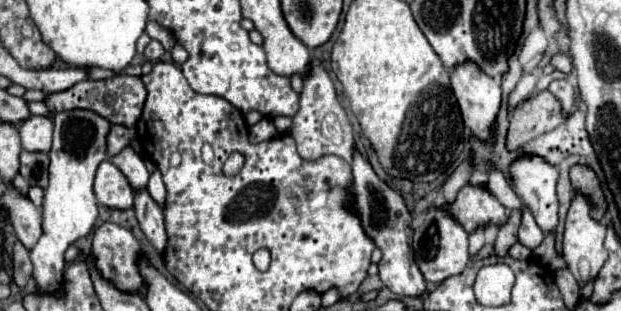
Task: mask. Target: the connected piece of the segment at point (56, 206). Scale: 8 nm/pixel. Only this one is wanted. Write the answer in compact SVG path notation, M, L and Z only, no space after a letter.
M69 110L53 116L55 134L51 146L49 186L43 200L43 236L31 250L33 278L39 290L59 292L63 278L63 252L77 238L87 236L97 220L97 200L93 194L93 178L97 166L107 158L107 134L111 130L109 120L91 110Z

